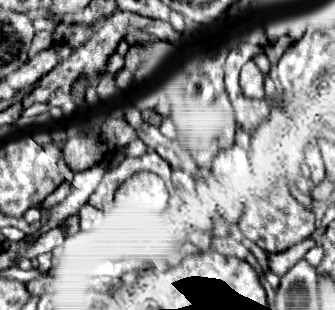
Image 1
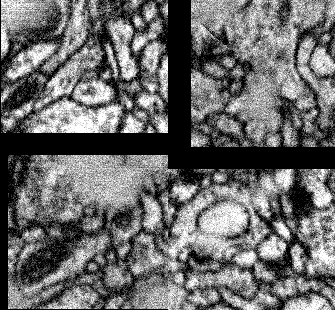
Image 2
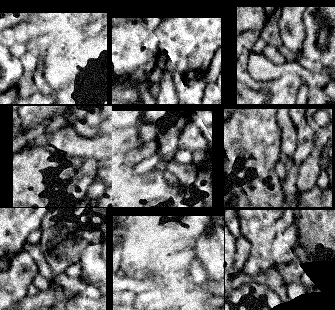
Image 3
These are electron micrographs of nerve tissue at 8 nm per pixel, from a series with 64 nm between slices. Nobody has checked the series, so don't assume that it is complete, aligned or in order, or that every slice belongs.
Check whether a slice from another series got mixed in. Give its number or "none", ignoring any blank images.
none

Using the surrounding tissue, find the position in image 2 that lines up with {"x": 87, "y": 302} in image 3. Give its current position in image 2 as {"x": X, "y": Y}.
{"x": 147, "y": 276}

